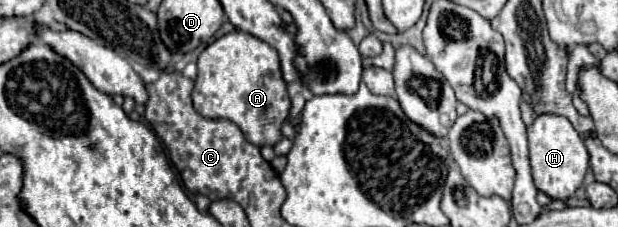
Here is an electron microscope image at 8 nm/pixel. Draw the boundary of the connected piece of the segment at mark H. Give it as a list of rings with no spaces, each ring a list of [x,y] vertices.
[[[554,114],[538,116],[526,128],[526,132],[528,132],[534,186],[554,200],[568,200],[582,186],[588,170],[588,152],[582,138],[566,118]]]

